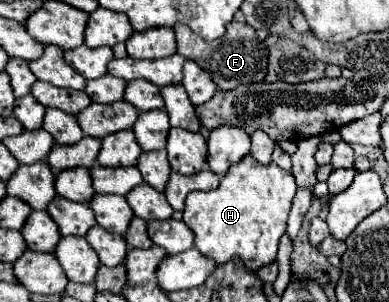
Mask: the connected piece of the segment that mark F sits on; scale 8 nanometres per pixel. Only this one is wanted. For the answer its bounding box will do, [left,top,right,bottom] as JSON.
[174,20,268,90]

